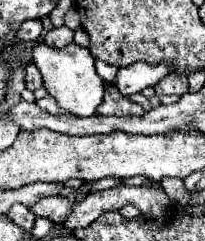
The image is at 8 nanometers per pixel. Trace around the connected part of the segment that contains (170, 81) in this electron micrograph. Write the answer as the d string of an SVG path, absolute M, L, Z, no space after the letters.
M173 72L173 74L165 76L165 80L159 80L153 88L155 88L157 96L163 96L163 94L177 94L177 96L183 96L183 94L187 92L187 78Z

